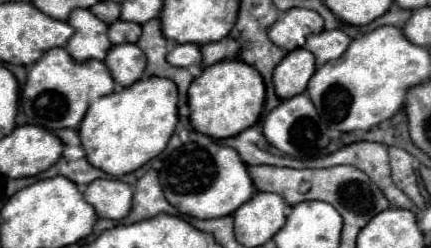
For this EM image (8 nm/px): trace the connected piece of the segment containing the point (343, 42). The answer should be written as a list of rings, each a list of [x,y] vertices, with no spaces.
[[[342,29],[334,31],[322,31],[318,35],[310,35],[306,39],[304,49],[312,51],[316,57],[316,65],[324,65],[332,59],[338,59],[350,45],[350,37]]]

